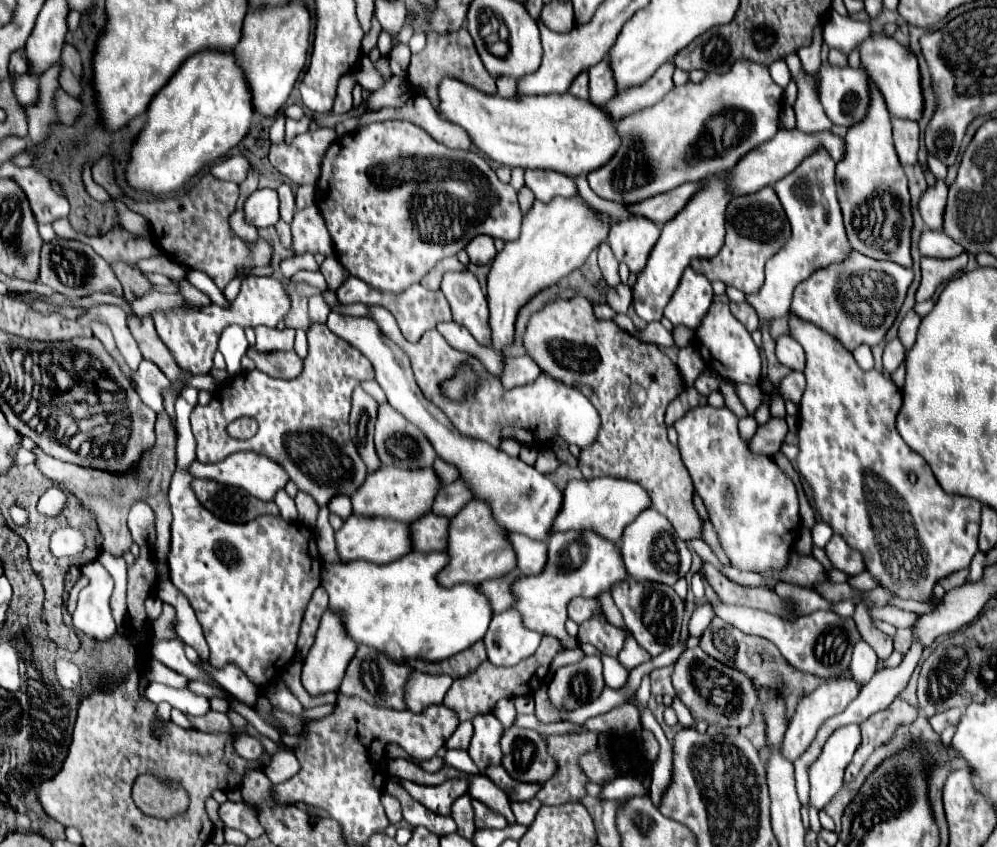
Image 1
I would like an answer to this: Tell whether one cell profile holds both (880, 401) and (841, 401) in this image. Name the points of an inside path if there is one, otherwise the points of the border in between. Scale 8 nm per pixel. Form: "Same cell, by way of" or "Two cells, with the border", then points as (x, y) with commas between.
Same cell, by way of (861, 395)

